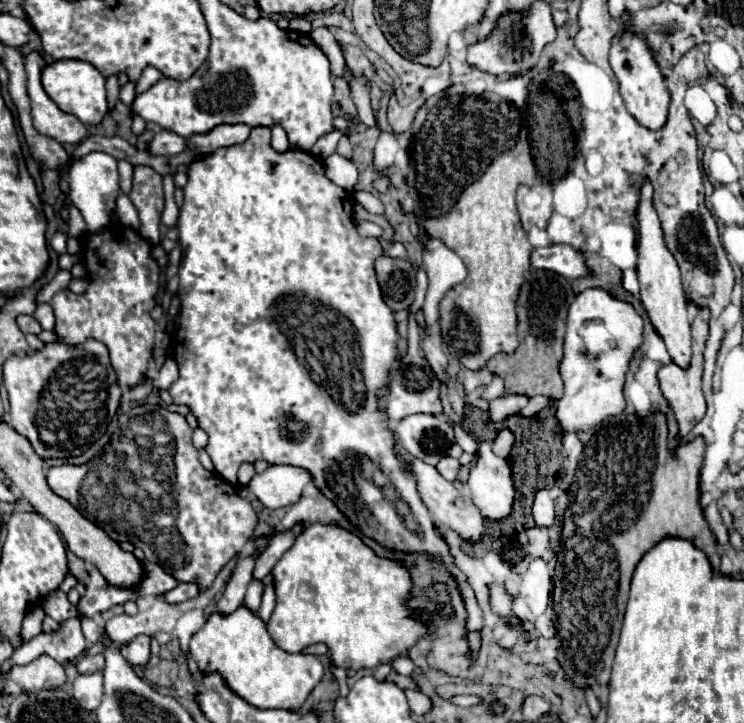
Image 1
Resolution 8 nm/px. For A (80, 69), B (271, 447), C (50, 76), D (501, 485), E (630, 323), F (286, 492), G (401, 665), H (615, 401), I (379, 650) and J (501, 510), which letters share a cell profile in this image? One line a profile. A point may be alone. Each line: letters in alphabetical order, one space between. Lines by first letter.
A C
B
D J
E H
F
G
I

